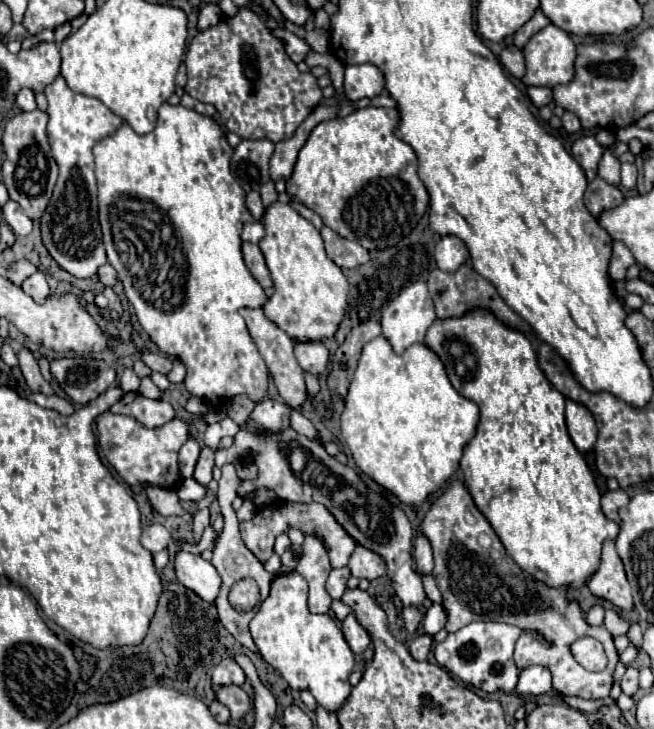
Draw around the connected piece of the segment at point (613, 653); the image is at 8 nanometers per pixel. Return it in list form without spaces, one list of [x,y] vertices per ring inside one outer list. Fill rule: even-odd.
[[[452,481],[440,495],[422,525],[422,535],[430,541],[434,551],[434,579],[444,599],[448,613],[448,631],[458,631],[472,621],[500,621],[522,629],[514,661],[518,669],[530,665],[544,665],[552,671],[552,687],[556,691],[576,695],[582,699],[602,699],[612,689],[612,675],[618,663],[618,651],[612,635],[604,625],[590,625],[576,599],[568,599],[568,587],[548,587],[526,575],[506,553],[502,541],[494,533],[488,519],[474,505],[468,489],[460,481]],[[582,637],[598,639],[608,655],[608,665],[600,673],[586,671],[572,655],[572,643]]]

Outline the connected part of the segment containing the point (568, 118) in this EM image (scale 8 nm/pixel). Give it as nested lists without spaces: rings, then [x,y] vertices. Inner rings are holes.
[[[570,111],[564,113],[562,125],[564,125],[564,129],[566,129],[568,133],[578,133],[578,131],[580,131],[580,119],[578,119],[574,113],[570,113]]]

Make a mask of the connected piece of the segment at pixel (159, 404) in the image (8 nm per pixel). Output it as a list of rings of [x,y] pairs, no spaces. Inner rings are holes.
[[[126,393],[118,403],[110,407],[112,413],[130,415],[144,427],[162,427],[170,419],[174,419],[174,409],[168,401],[162,399],[146,399],[140,393]]]

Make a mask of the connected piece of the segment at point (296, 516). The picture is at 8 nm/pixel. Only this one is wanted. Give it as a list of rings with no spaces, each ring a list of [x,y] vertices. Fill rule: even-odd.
[[[276,501],[276,503],[268,505],[268,507],[264,507],[264,509],[258,509],[252,519],[242,521],[240,523],[240,535],[242,535],[242,541],[246,543],[246,547],[262,563],[266,563],[266,559],[274,553],[276,535],[286,533],[290,527],[298,527],[304,533],[310,533],[310,535],[316,533],[324,541],[324,545],[328,549],[332,567],[346,567],[348,565],[348,559],[350,559],[350,555],[352,555],[352,551],[356,547],[356,541],[334,519],[334,515],[330,515],[330,511],[326,511],[326,507],[322,507],[322,503],[282,503],[282,505],[278,505],[278,501]]]

